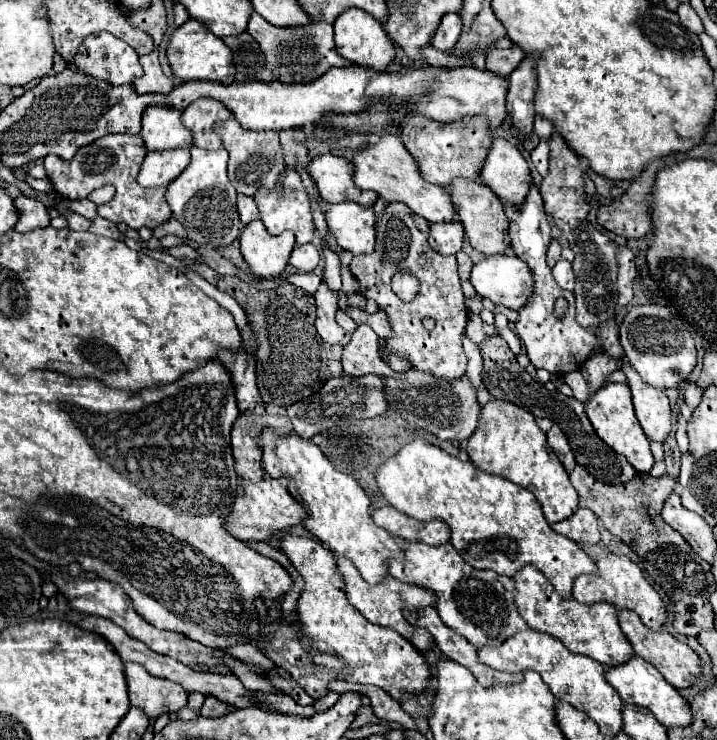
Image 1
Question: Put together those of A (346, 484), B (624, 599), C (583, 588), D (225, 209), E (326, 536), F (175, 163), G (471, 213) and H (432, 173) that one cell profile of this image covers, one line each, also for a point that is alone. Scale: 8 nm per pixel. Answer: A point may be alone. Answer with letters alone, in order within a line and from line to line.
A E
B C
D
F
G
H

